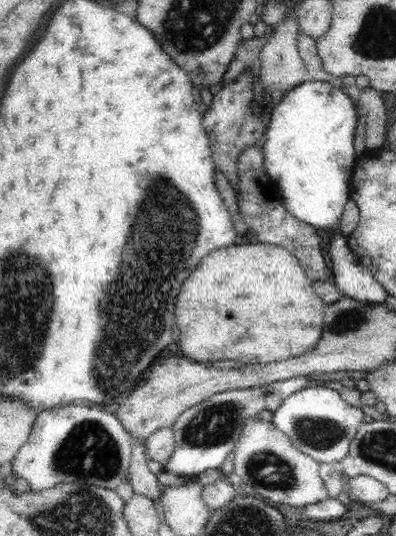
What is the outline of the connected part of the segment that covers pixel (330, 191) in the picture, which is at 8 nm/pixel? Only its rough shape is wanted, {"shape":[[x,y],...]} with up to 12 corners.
{"shape":[[304,81],[261,147],[284,209],[332,230],[349,201],[356,111]]}

